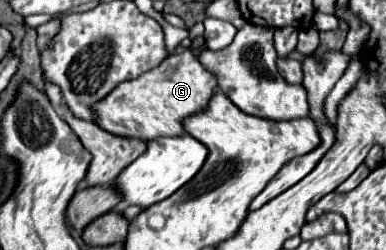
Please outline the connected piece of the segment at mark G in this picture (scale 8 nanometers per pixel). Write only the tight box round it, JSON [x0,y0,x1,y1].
[93,49,215,141]

